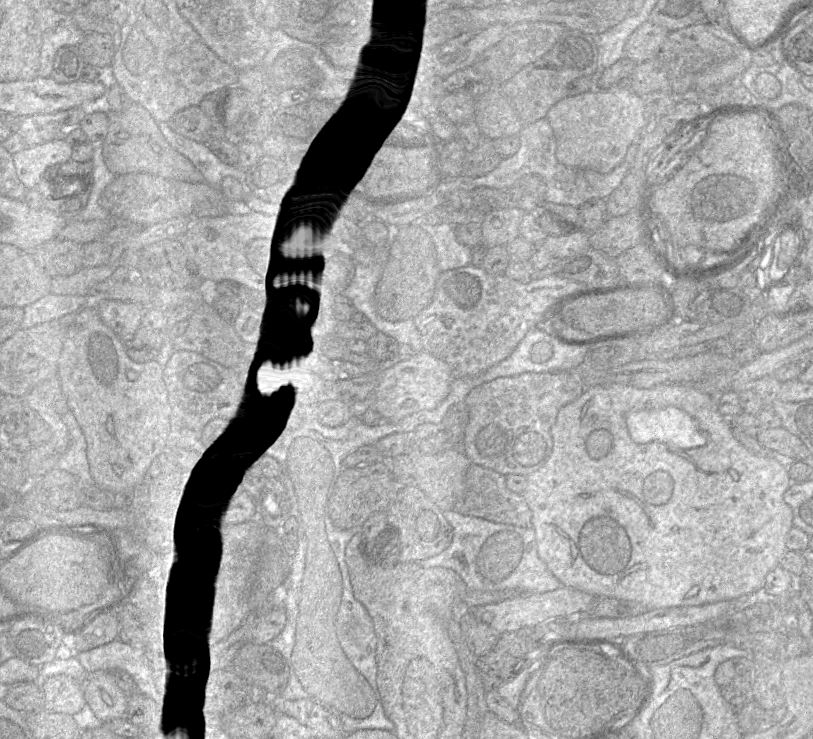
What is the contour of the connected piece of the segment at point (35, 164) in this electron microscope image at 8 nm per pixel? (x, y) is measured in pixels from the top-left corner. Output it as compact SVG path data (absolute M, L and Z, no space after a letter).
M53 140L24 148L13 154L16 172L20 181L28 188L36 188L50 170L72 160L74 147L63 140Z

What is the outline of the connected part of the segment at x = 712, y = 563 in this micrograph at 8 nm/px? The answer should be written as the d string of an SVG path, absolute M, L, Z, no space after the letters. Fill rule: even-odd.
M665 383L652 388L637 388L626 384L612 384L608 386L587 387L584 393L576 400L562 407L558 413L556 422L552 427L553 451L547 463L537 472L529 474L526 491L521 495L529 505L533 517L532 528L536 533L539 556L549 565L554 574L561 581L562 586L577 589L594 597L610 597L620 600L635 601L645 605L648 610L669 607L699 606L724 600L734 600L743 595L761 593L767 574L780 565L784 553L787 551L786 536L793 527L793 511L784 501L784 493L790 487L792 481L788 473L788 462L779 457L762 457L751 453L733 435L732 426L728 418L718 411L717 396L712 396L698 390L690 384Z

